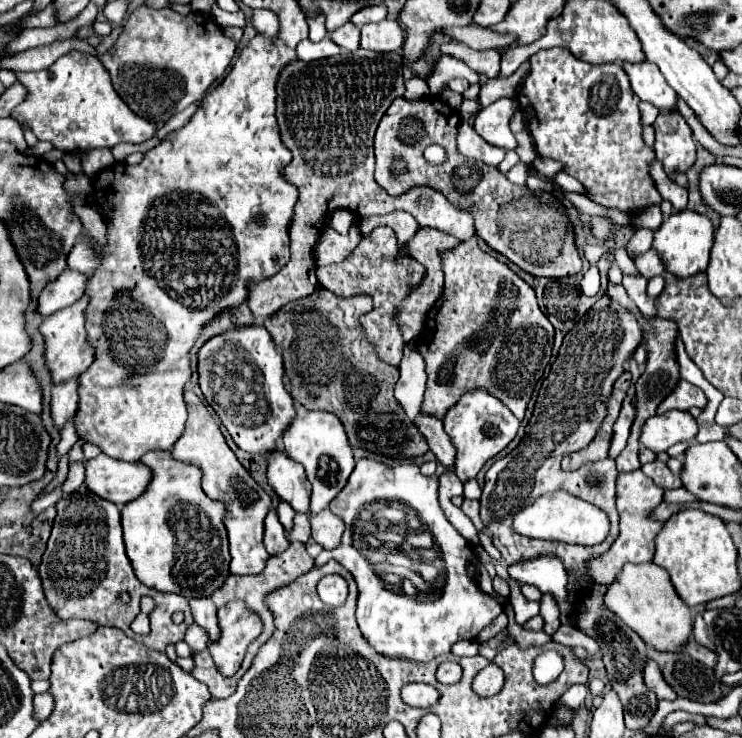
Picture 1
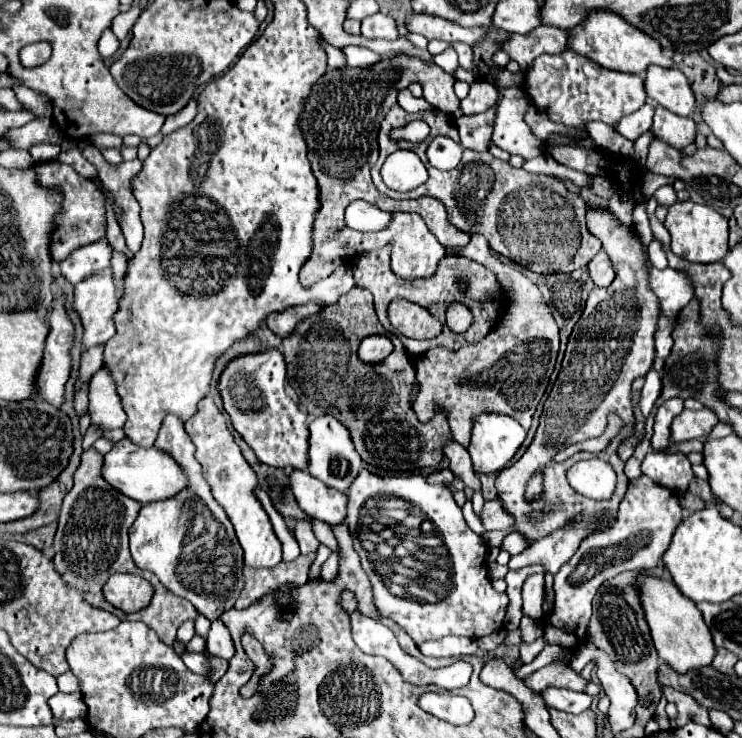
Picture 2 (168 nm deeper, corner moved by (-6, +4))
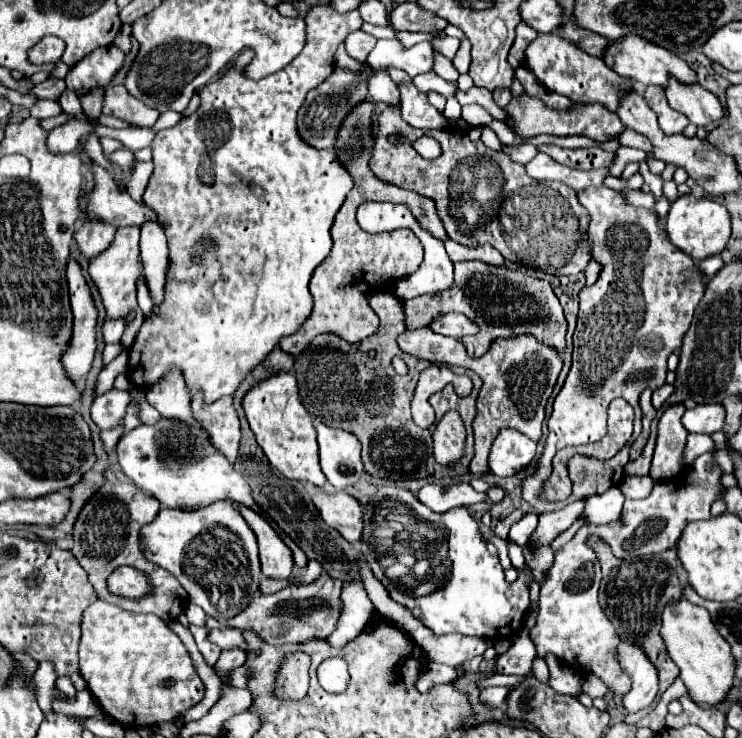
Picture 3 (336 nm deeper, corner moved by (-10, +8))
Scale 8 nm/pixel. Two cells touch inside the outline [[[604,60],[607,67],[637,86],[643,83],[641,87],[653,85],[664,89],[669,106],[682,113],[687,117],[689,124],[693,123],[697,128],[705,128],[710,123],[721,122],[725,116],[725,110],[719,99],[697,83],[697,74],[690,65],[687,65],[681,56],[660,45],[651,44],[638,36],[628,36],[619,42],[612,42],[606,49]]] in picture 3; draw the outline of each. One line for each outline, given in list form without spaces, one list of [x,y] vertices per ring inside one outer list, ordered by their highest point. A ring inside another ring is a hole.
[[[628,36],[619,42],[612,42],[606,49],[604,60],[607,67],[613,69],[620,77],[626,77],[637,86],[643,83],[641,87],[653,85],[666,90],[671,79],[683,85],[693,85],[698,81],[695,71],[681,56],[638,36]]]
[[[671,79],[665,90],[669,106],[687,117],[695,127],[707,127],[710,123],[721,122],[725,110],[715,94],[704,89],[699,83],[679,84]]]

